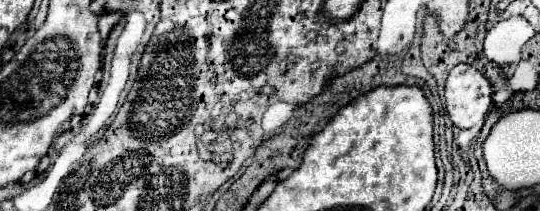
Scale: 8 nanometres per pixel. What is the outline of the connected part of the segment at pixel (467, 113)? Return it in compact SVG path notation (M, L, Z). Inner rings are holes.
M457 64L445 82L445 102L451 122L461 128L479 124L491 108L493 88L489 80L471 64Z

